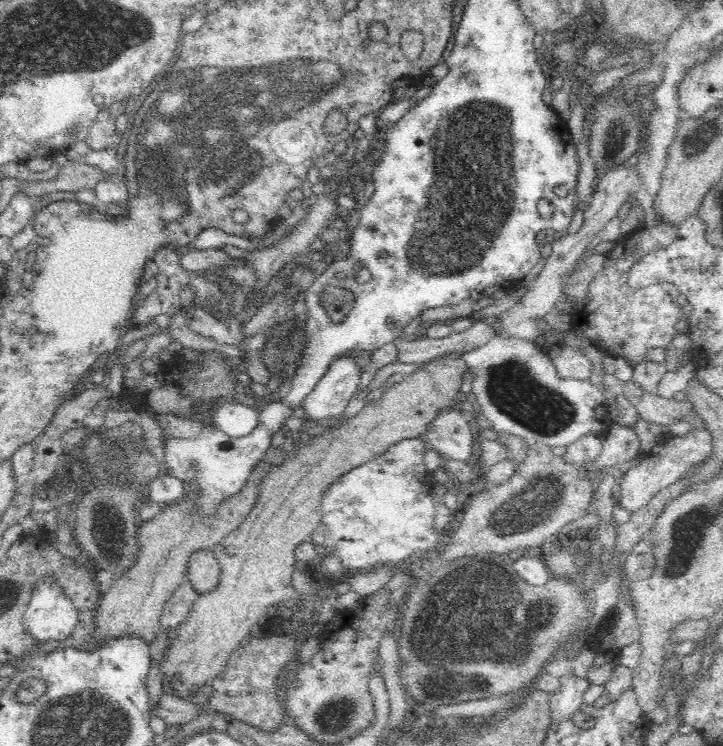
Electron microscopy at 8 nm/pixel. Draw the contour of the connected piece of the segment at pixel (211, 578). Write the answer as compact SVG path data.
M216 549L196 550L196 552L192 554L192 558L188 560L188 570L185 579L192 583L192 586L194 586L194 589L196 589L199 594L210 592L218 586L221 568L215 553Z

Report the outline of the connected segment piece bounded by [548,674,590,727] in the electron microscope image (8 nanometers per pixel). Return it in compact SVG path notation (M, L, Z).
M566 674L559 680L561 685L552 700L549 727L568 720L574 712L580 711L580 707L585 704L584 696L590 685L584 677L578 677L574 674Z

